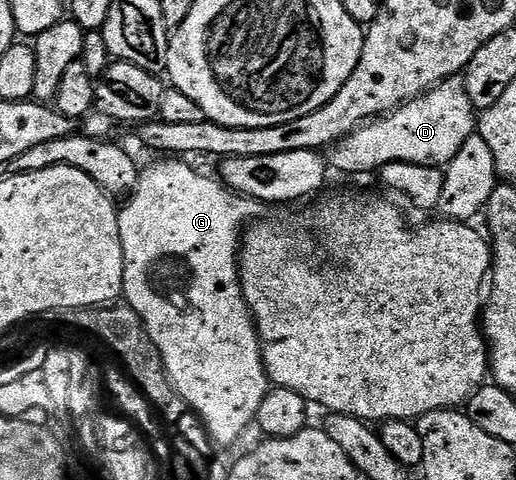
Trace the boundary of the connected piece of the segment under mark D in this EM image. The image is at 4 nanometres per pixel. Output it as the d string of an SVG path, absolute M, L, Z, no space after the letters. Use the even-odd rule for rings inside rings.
M461 75L449 76L447 80L436 85L415 100L401 104L393 112L379 116L363 123L361 128L349 132L343 140L337 140L325 149L324 155L327 165L338 172L374 172L377 173L384 166L392 162L412 162L416 166L432 166L442 168L452 162L464 142L476 132L476 109L468 98L466 81Z

